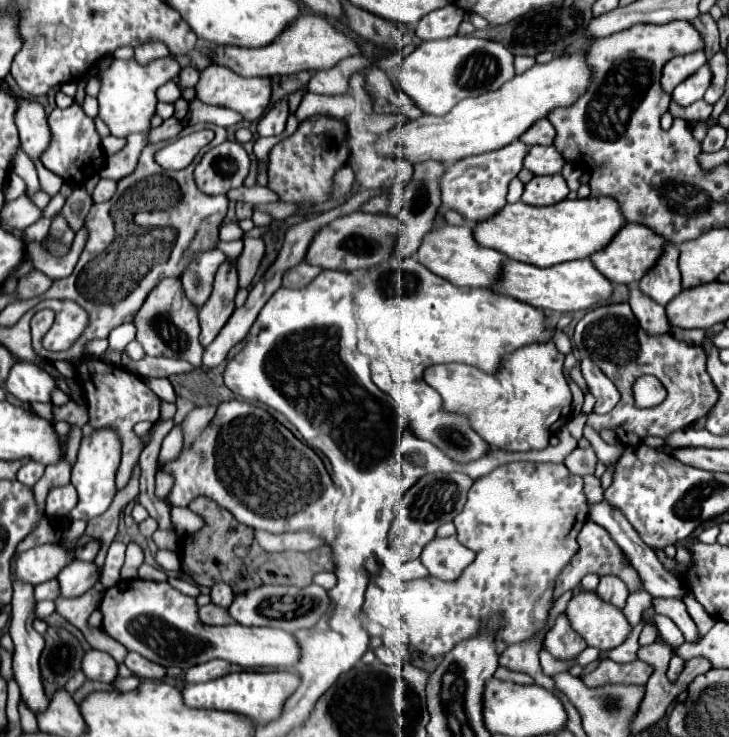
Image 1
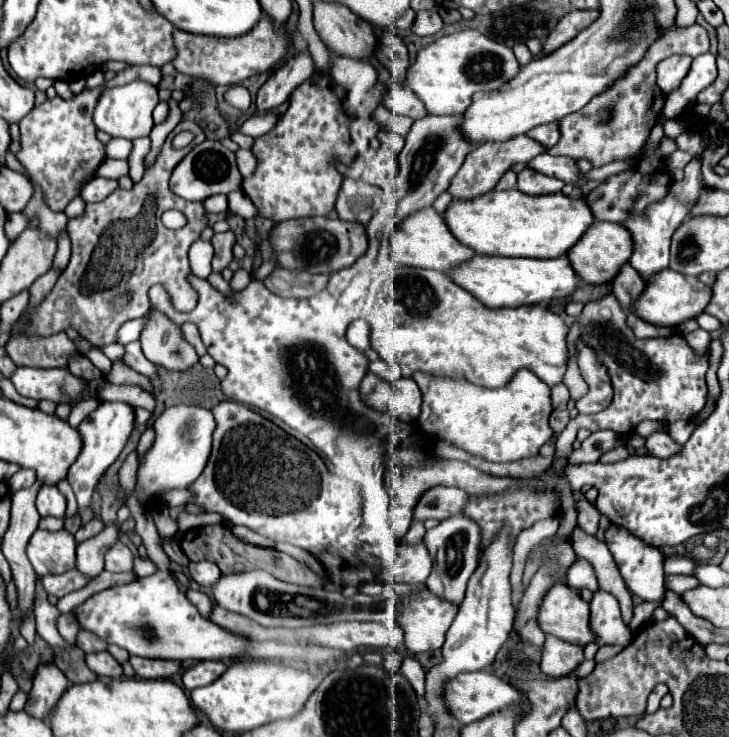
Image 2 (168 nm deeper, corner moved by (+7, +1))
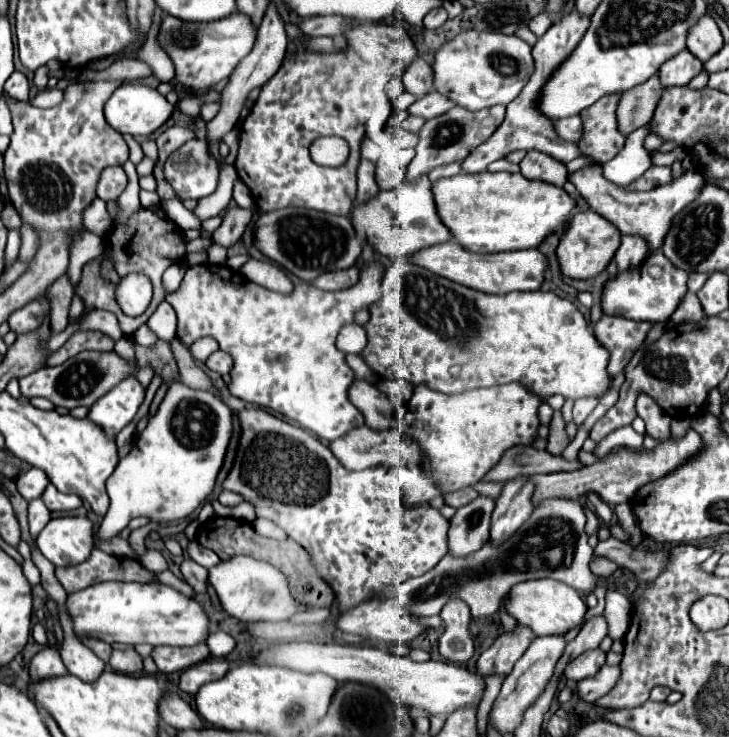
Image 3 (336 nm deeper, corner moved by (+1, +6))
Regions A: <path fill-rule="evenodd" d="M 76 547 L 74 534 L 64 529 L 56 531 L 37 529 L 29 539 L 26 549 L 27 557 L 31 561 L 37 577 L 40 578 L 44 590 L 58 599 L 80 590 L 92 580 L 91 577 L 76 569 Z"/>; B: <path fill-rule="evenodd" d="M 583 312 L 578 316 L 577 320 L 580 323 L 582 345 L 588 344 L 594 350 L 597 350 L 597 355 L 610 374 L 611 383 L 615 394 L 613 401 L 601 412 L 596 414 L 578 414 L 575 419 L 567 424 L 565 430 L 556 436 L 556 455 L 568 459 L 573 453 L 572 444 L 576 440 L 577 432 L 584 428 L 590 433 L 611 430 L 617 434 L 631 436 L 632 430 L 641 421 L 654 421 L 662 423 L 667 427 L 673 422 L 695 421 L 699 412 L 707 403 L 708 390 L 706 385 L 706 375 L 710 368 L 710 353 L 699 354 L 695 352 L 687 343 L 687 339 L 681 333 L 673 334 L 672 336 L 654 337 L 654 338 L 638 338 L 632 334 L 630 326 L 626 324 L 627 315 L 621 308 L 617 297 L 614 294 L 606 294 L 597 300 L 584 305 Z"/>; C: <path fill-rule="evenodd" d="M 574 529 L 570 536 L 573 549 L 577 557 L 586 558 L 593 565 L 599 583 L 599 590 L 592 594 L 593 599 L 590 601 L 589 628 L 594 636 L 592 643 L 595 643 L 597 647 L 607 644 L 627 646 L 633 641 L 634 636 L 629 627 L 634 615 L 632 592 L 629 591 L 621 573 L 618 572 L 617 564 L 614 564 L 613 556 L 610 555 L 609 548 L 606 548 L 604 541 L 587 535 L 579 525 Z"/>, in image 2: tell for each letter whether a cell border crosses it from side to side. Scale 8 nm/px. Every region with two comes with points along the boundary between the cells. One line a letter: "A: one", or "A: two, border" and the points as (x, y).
A: two, border (75, 569), (72, 568), (62, 573), (39, 577)
B: one
C: two, border (599, 589), (608, 591), (616, 599), (621, 619), (628, 627)

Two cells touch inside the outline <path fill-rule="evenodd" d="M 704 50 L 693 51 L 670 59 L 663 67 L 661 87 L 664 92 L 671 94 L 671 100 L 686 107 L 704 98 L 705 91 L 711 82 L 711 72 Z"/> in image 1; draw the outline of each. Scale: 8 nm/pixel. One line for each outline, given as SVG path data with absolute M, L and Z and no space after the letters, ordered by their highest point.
M704 50L693 51L686 55L680 55L670 59L663 67L661 75L661 87L664 92L672 94L684 79L694 75L701 66L707 63Z
M705 63L694 75L684 79L682 83L674 88L671 100L678 103L678 105L683 105L683 107L694 104L695 101L704 98L705 91L708 89L710 82L711 72L709 72L708 63Z

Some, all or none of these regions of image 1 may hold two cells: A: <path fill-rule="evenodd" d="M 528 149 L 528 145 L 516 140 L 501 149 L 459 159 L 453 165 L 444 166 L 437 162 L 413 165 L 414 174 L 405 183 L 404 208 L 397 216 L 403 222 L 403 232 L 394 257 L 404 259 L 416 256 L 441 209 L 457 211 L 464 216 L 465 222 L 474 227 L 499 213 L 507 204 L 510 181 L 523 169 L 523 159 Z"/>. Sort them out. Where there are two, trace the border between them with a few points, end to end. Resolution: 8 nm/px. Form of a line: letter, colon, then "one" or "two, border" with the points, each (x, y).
A: two, border (445, 166), (438, 180), (442, 208)

